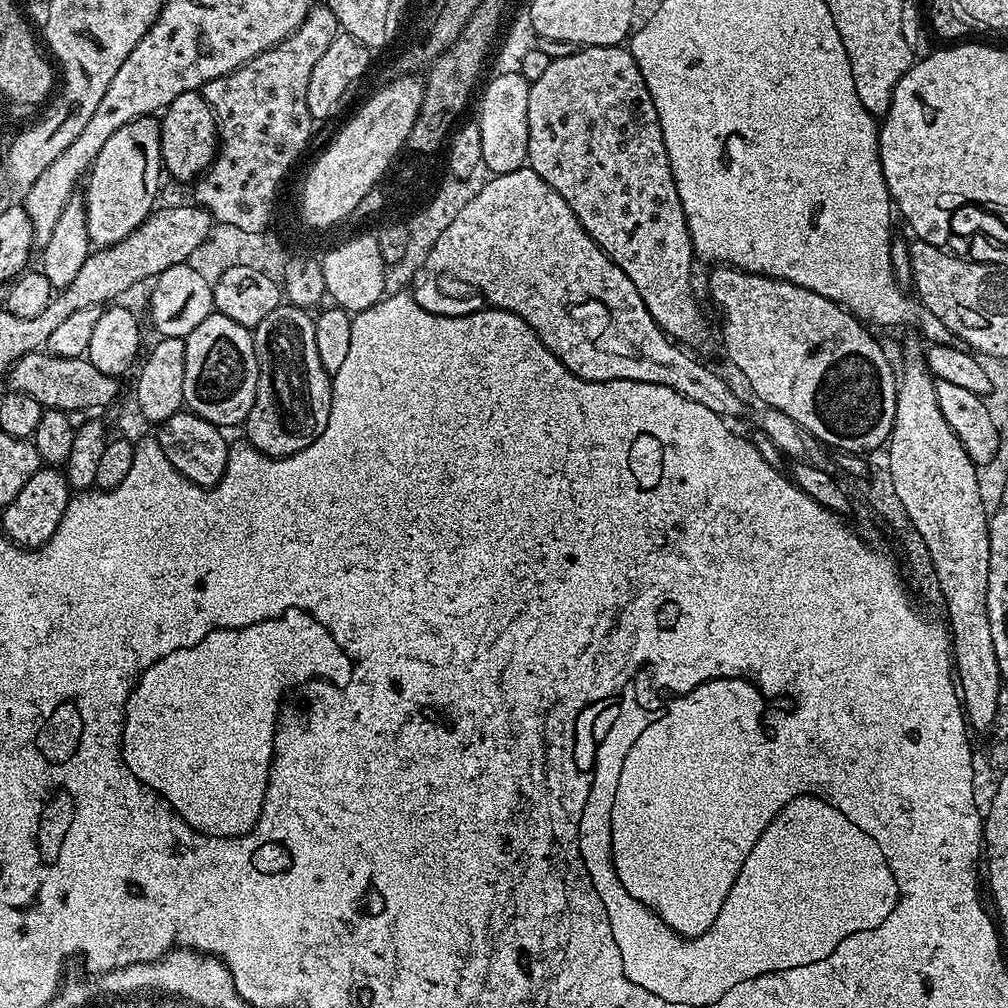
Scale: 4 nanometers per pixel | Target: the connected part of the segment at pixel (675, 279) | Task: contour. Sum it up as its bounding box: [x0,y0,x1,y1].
[526,44,708,349]

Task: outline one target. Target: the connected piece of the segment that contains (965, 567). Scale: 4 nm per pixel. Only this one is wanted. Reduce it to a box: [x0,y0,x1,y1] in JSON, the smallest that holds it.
[886,336,1002,733]

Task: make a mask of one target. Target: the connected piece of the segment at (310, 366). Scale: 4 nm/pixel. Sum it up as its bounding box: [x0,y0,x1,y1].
[242,302,332,458]

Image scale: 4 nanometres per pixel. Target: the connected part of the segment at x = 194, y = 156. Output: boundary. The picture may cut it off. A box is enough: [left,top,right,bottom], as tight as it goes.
[160,91,218,181]

